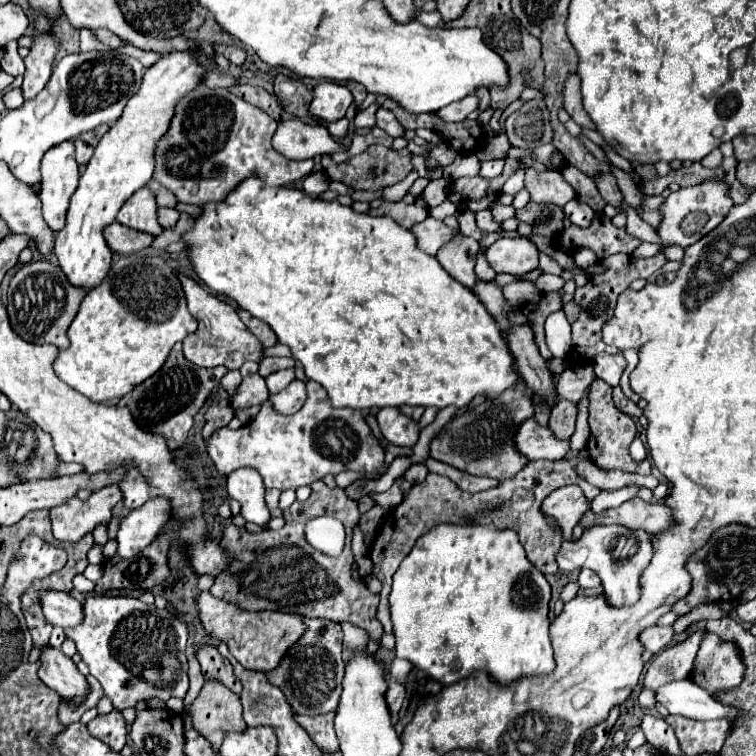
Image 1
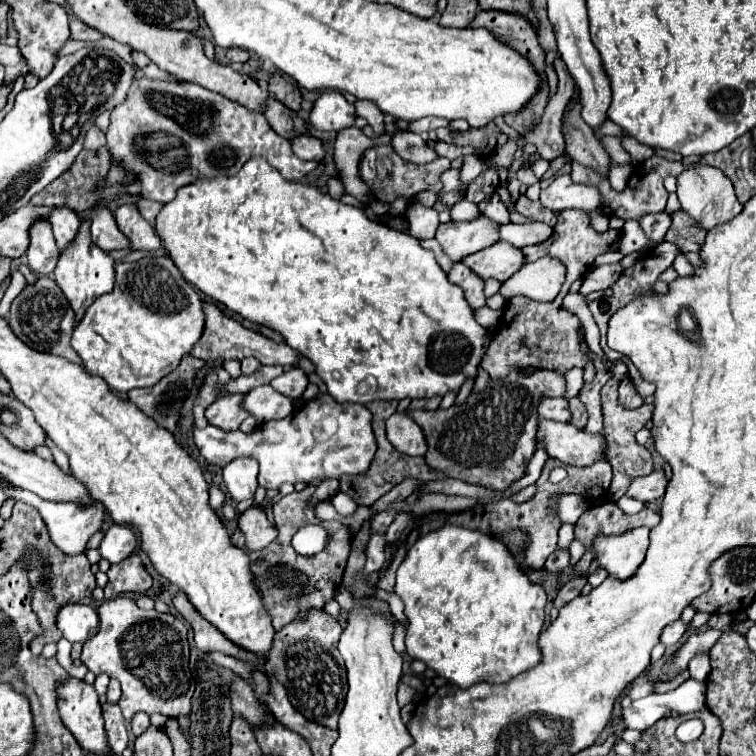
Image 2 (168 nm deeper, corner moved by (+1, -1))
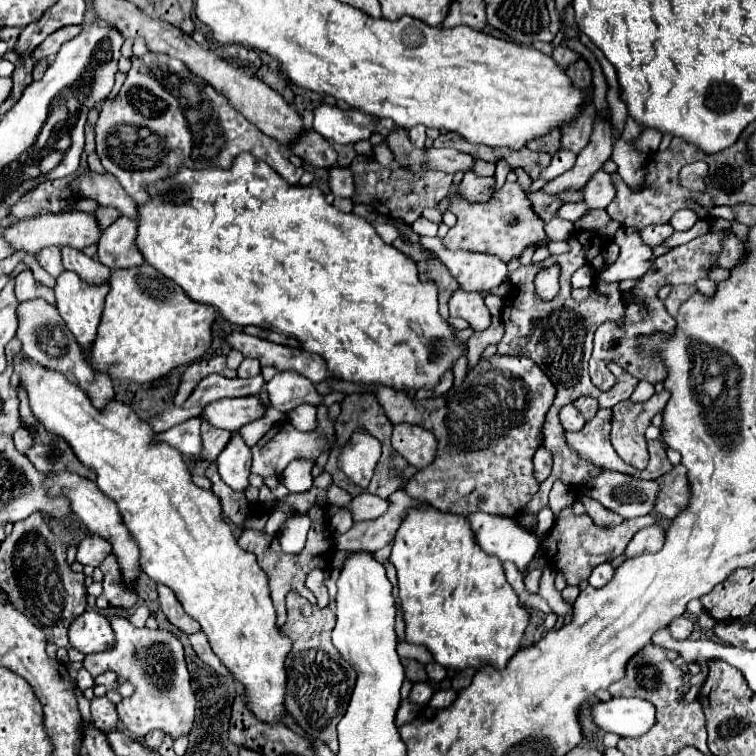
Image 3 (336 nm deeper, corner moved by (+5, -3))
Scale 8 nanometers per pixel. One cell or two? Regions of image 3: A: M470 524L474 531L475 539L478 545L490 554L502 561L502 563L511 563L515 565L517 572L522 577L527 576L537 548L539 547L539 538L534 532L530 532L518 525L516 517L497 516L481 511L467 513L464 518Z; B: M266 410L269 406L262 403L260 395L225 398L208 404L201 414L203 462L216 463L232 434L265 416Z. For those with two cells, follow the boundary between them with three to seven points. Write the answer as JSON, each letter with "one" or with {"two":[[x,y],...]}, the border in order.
{"A":"one","B":{"two":[[201,419],[204,418],[216,427],[233,432]]}}

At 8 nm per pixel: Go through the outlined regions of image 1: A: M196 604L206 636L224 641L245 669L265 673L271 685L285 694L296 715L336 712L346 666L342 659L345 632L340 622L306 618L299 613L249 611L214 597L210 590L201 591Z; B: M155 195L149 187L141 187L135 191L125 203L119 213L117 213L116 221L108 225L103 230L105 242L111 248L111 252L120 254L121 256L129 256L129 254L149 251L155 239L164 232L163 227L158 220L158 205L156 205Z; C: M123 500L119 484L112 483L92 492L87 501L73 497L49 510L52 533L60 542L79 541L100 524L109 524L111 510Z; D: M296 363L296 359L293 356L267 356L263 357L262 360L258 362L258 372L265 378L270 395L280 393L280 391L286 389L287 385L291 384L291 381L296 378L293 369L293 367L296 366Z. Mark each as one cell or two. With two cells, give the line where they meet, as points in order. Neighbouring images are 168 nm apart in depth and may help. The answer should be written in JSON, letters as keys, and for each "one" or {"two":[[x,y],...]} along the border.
{"A":{"two":[[306,618],[304,621],[306,626],[304,633],[288,649],[278,665],[266,674]]},"B":{"two":[[116,221],[131,228],[148,232],[154,236]]},"C":"one","D":{"two":[[292,368],[282,368],[264,377]]}}

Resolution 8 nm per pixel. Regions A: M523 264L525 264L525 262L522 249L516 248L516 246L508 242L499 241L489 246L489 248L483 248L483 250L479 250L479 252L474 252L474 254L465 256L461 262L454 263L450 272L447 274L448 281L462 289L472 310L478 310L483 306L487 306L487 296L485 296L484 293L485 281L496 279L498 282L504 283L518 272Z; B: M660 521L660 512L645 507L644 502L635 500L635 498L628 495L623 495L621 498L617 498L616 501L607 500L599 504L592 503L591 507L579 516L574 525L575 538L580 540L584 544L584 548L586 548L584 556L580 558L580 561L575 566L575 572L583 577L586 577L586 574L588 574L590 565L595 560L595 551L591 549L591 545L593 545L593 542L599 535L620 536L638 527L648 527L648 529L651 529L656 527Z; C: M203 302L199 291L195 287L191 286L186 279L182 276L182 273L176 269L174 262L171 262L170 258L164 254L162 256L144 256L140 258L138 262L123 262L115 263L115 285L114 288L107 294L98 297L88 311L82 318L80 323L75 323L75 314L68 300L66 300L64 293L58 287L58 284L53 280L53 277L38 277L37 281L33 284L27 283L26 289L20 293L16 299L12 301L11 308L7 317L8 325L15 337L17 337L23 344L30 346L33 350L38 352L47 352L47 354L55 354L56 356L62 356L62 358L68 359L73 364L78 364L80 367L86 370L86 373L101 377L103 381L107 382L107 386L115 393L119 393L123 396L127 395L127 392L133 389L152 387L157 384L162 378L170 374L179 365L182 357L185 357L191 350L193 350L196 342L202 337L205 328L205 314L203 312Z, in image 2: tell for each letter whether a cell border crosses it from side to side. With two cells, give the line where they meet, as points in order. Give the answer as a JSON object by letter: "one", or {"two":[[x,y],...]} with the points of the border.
{"A":{"two":[[461,261],[473,271],[484,281]]},"B":{"two":[[615,501],[625,513],[629,514],[640,511],[644,506]]},"C":{"two":[[76,324],[71,333],[70,344],[83,366]]}}

